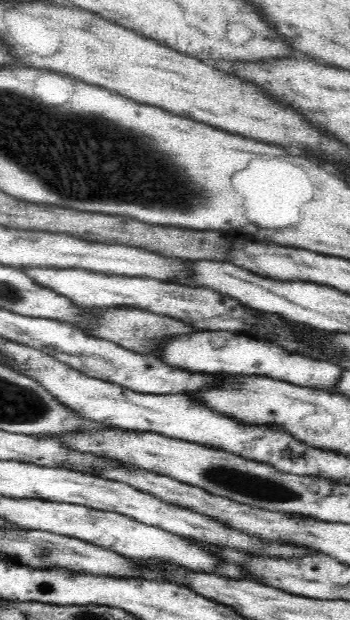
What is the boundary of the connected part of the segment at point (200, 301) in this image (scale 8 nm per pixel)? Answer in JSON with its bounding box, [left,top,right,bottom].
[19,268,325,359]

